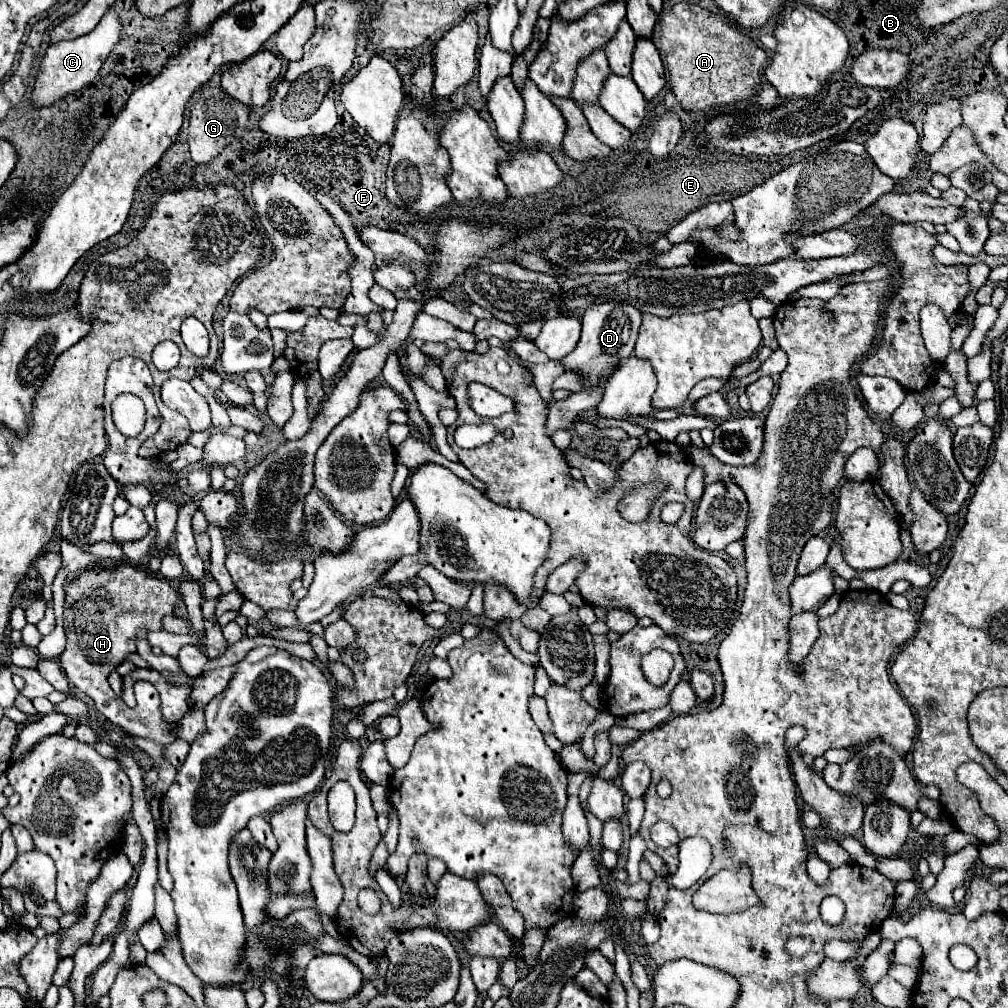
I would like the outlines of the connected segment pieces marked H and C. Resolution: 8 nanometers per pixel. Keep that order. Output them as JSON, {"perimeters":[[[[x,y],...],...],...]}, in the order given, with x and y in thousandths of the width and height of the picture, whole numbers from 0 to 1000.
{"perimeters":[[[[119,560],[115,563],[101,563],[101,565],[85,565],[77,573],[73,573],[67,583],[65,583],[65,615],[63,615],[63,625],[65,625],[65,645],[60,651],[62,663],[67,671],[67,675],[85,690],[89,690],[95,698],[95,702],[115,720],[125,724],[129,730],[135,732],[147,732],[155,738],[167,740],[169,736],[175,734],[177,718],[165,718],[159,705],[159,691],[155,683],[147,676],[137,675],[133,681],[133,687],[136,693],[136,699],[133,703],[127,702],[119,690],[113,688],[113,685],[107,679],[109,667],[117,663],[127,651],[129,645],[135,645],[135,629],[139,625],[161,625],[161,613],[167,609],[175,609],[179,605],[181,591],[175,583],[171,583],[165,575],[151,573],[151,569],[145,569],[143,565],[135,565],[127,560]]],[[[109,8],[99,24],[87,32],[85,36],[79,36],[75,40],[63,40],[58,44],[50,44],[42,63],[40,63],[40,71],[36,75],[36,83],[34,83],[34,91],[32,91],[32,103],[34,105],[50,105],[56,99],[60,99],[65,93],[71,93],[79,87],[83,87],[87,81],[93,79],[93,75],[97,73],[97,69],[101,67],[103,60],[107,58],[107,54],[111,52],[111,48],[119,42],[121,38],[121,20],[115,12],[115,8]]]]}

